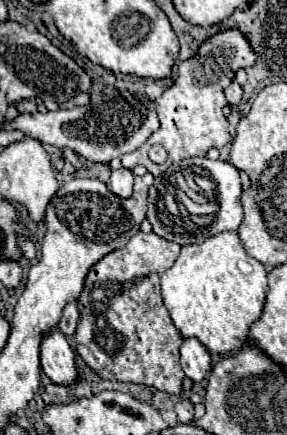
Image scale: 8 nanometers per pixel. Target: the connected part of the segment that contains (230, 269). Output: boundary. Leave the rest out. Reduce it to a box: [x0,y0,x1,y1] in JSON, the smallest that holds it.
[160,231,268,355]

